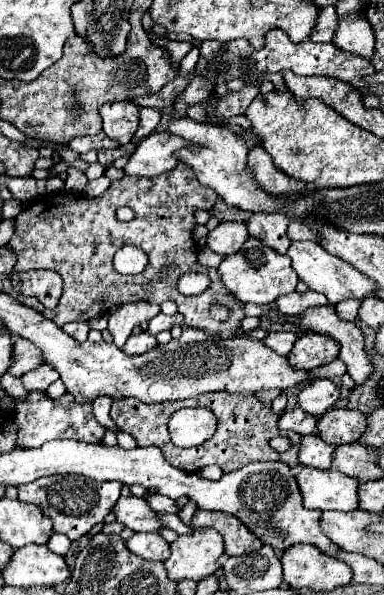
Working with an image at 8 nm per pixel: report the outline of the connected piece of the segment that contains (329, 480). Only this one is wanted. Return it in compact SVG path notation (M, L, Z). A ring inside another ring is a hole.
M305 466L301 468L297 482L307 508L339 512L351 512L359 508L357 478L349 478L337 470L317 470Z

